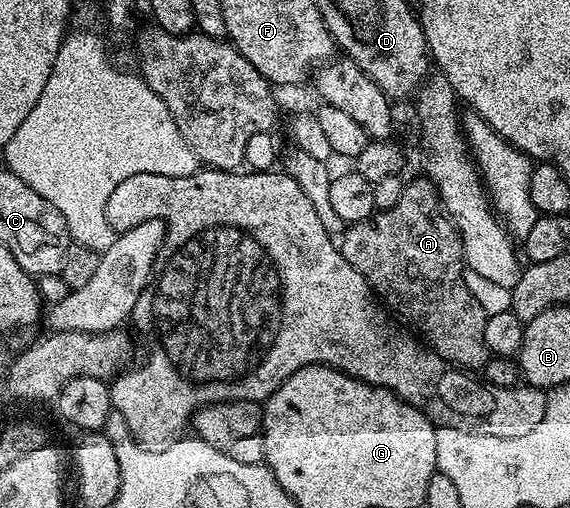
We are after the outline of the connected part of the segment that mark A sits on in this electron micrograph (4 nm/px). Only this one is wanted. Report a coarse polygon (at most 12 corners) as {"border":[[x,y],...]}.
{"border":[[431,179],[351,222],[346,263],[443,361],[483,370],[488,314]]}

